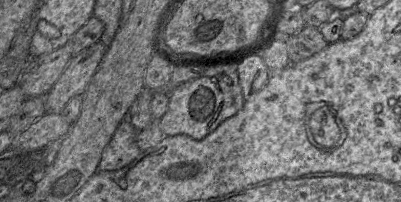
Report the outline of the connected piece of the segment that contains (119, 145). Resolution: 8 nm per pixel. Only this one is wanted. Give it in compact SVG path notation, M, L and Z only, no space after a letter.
M126 116L105 147L98 171L120 170L133 161L141 151L136 143L137 132Z

